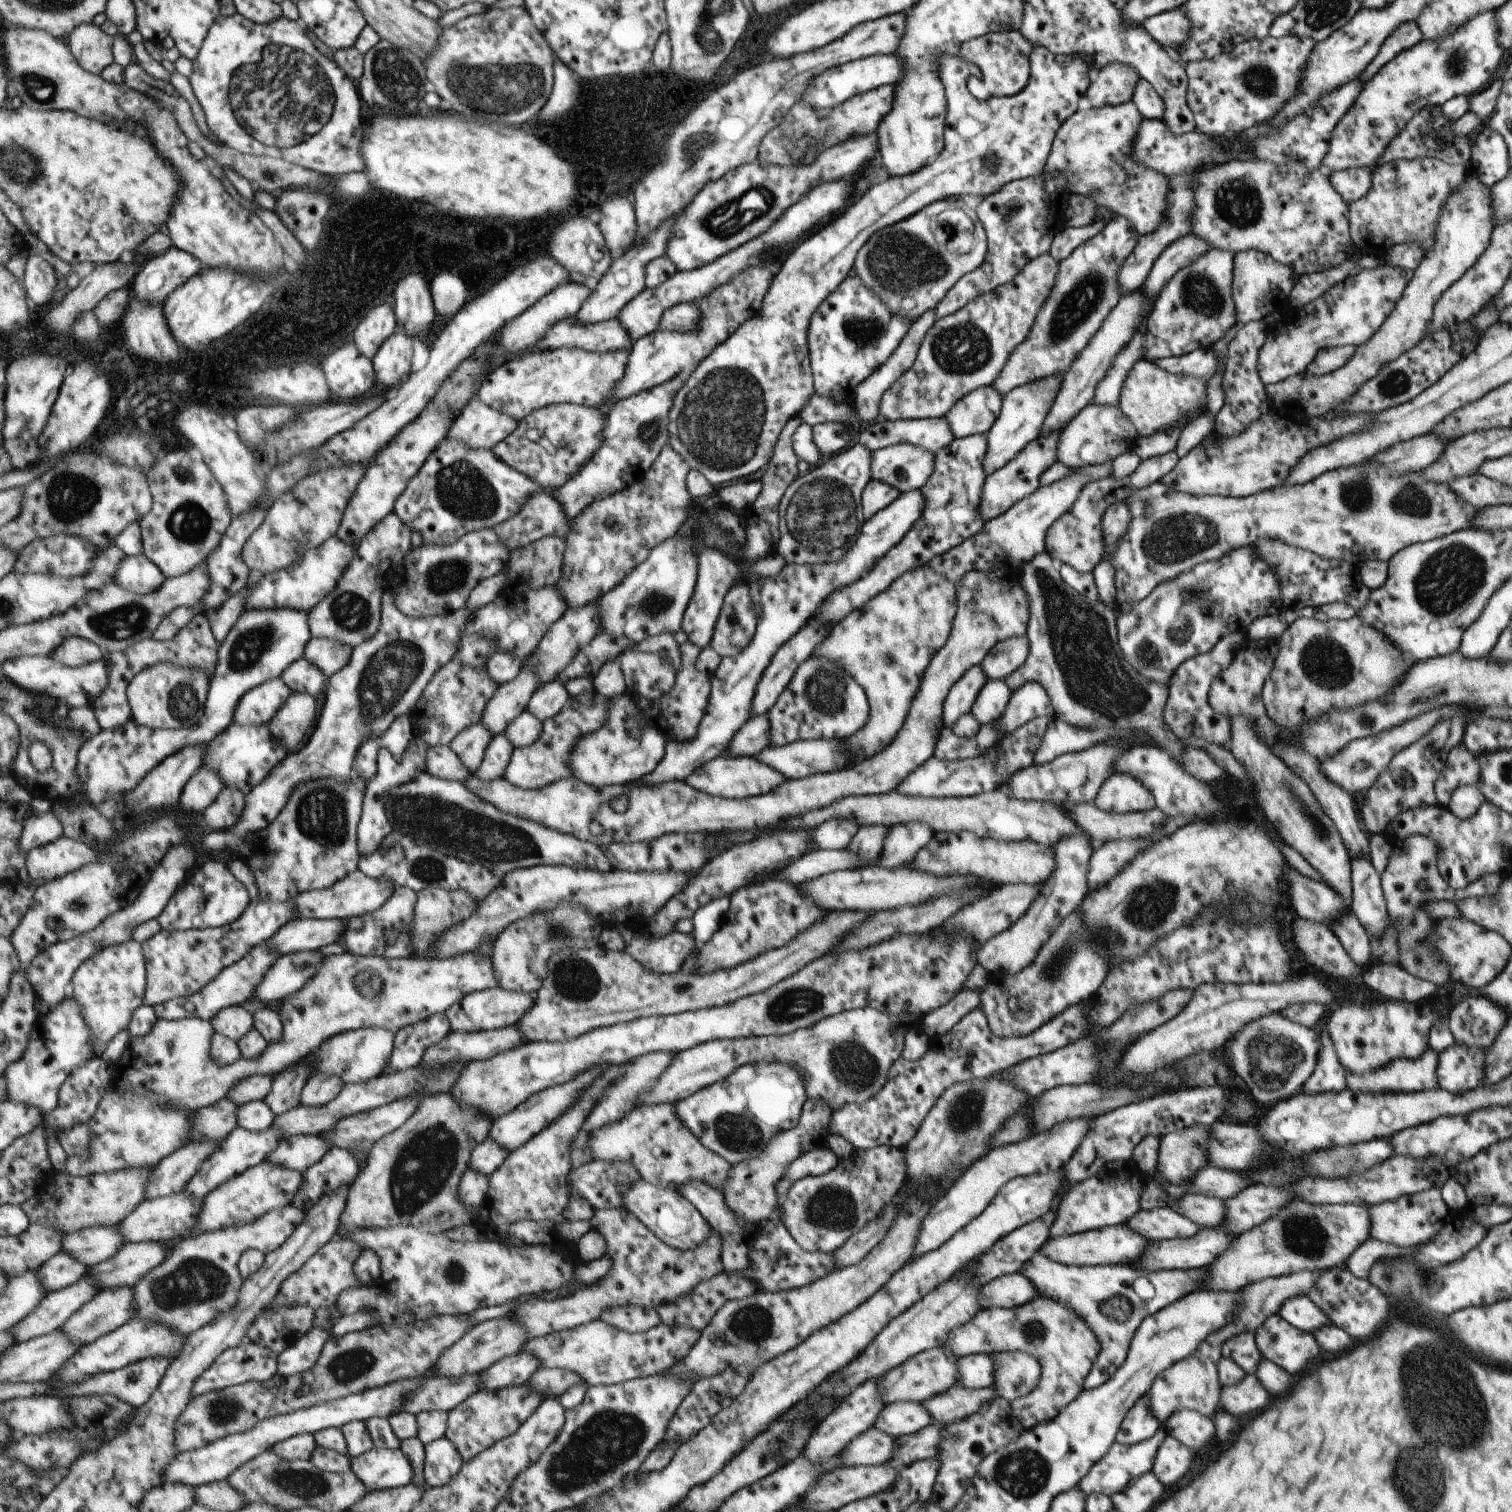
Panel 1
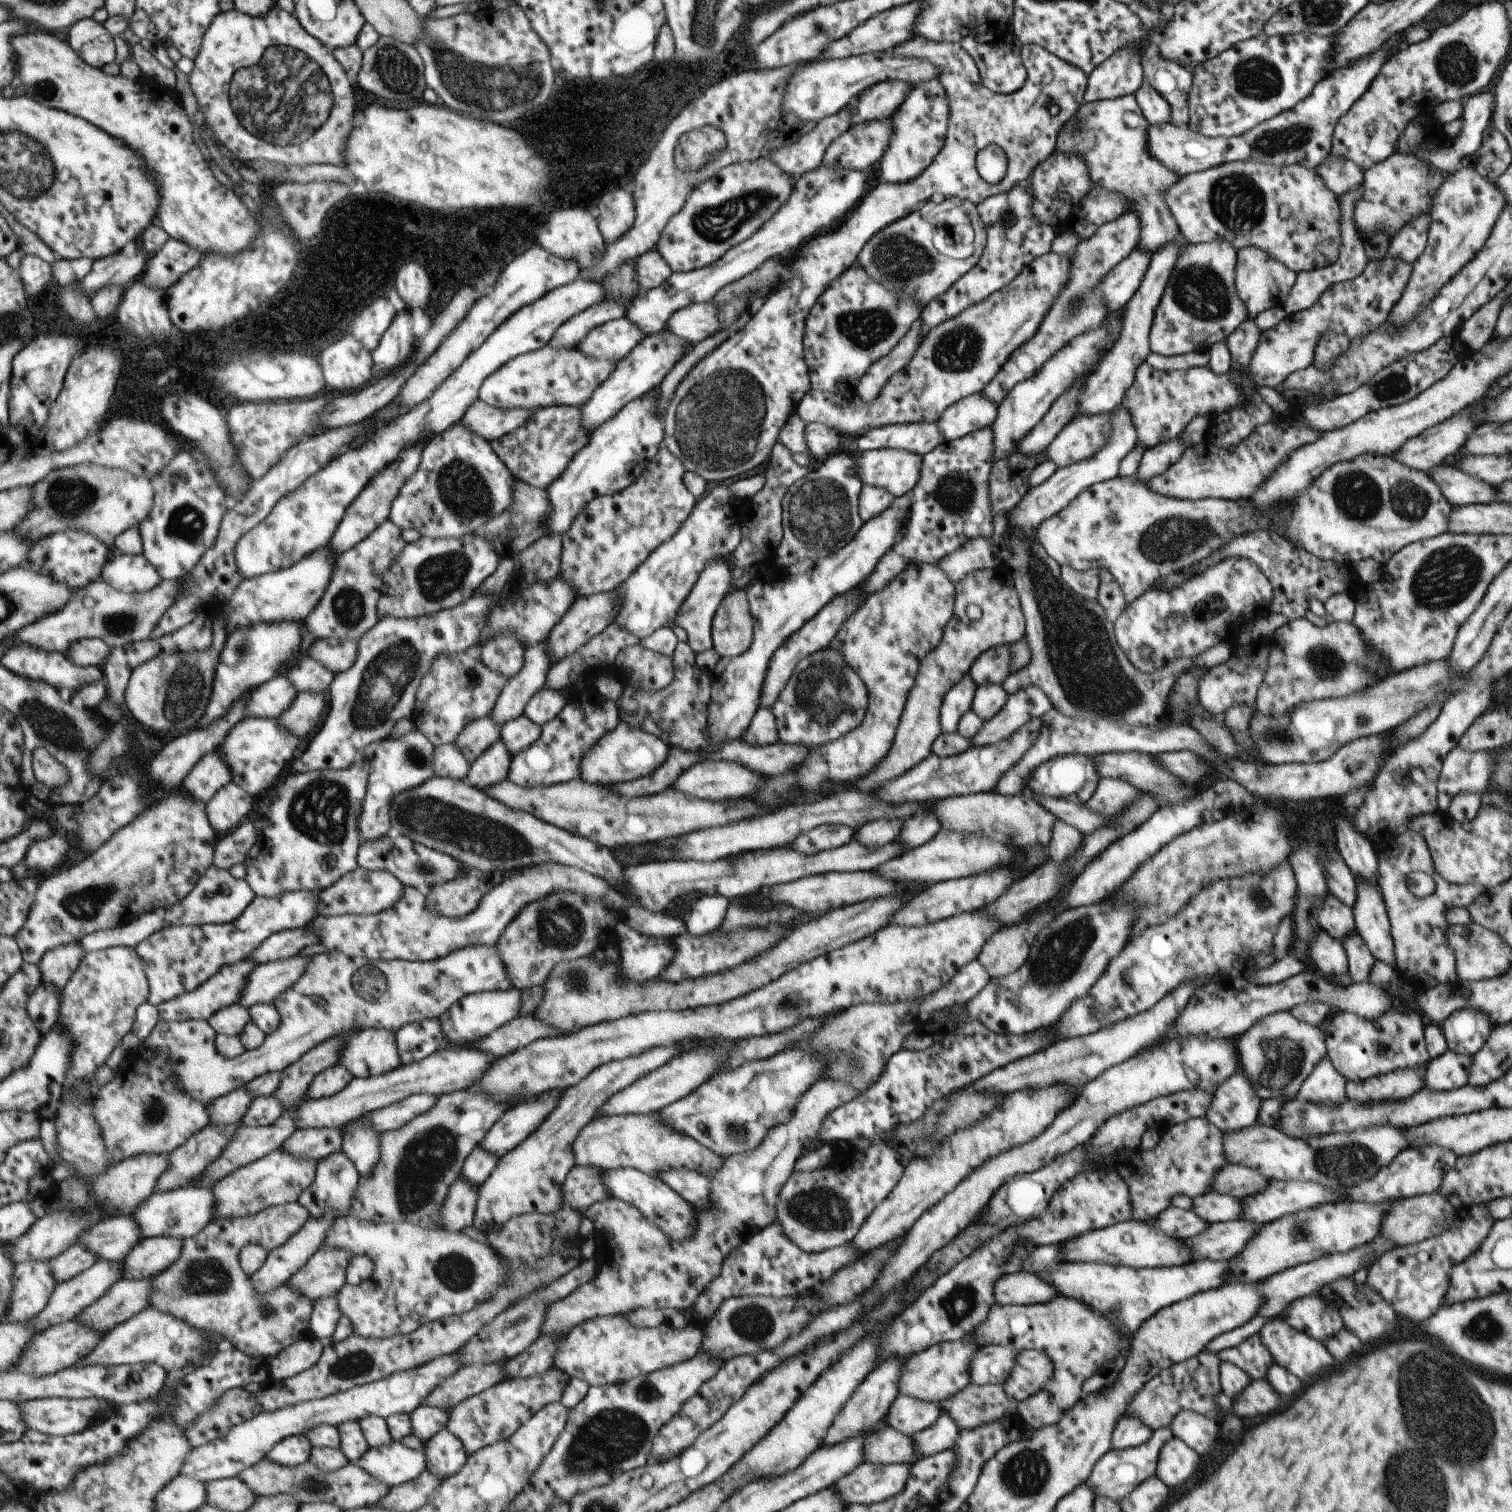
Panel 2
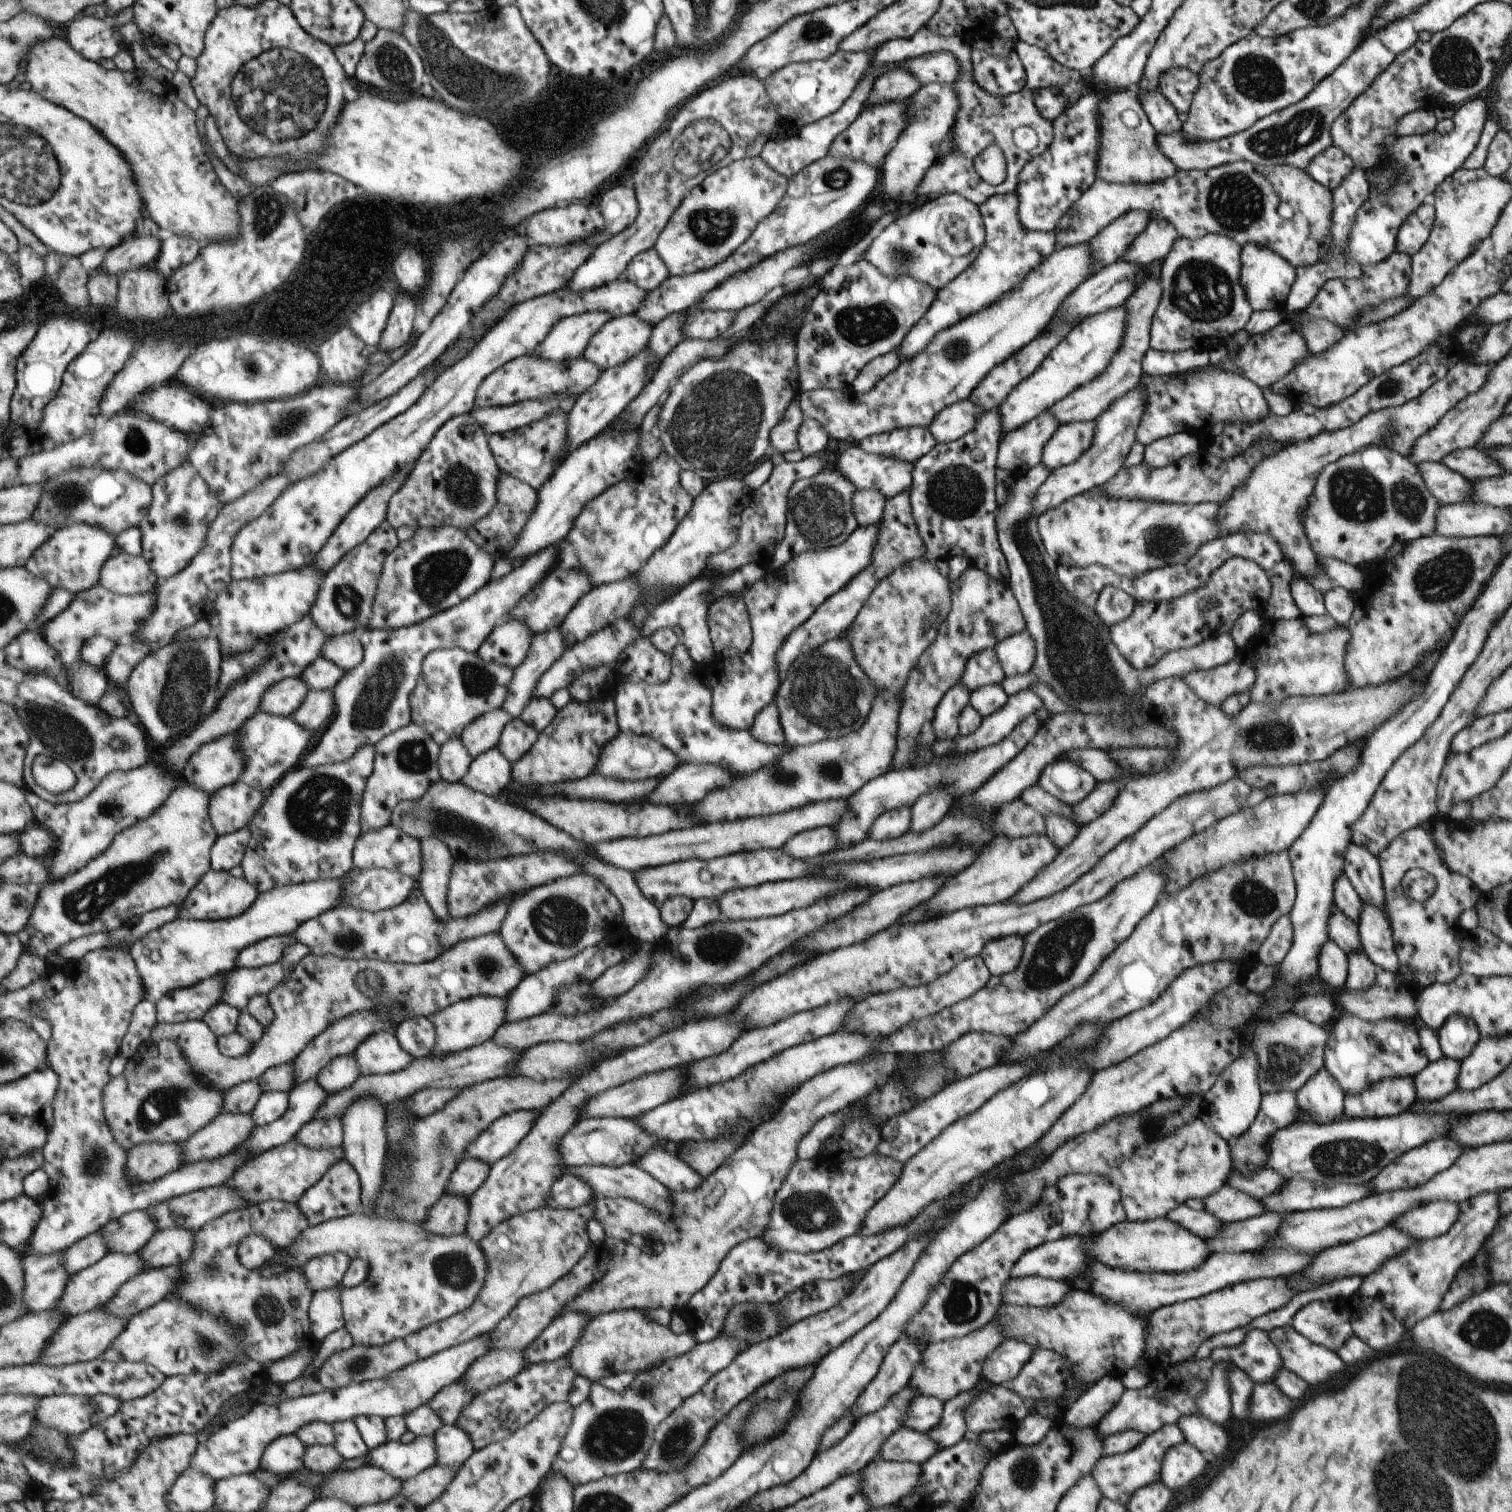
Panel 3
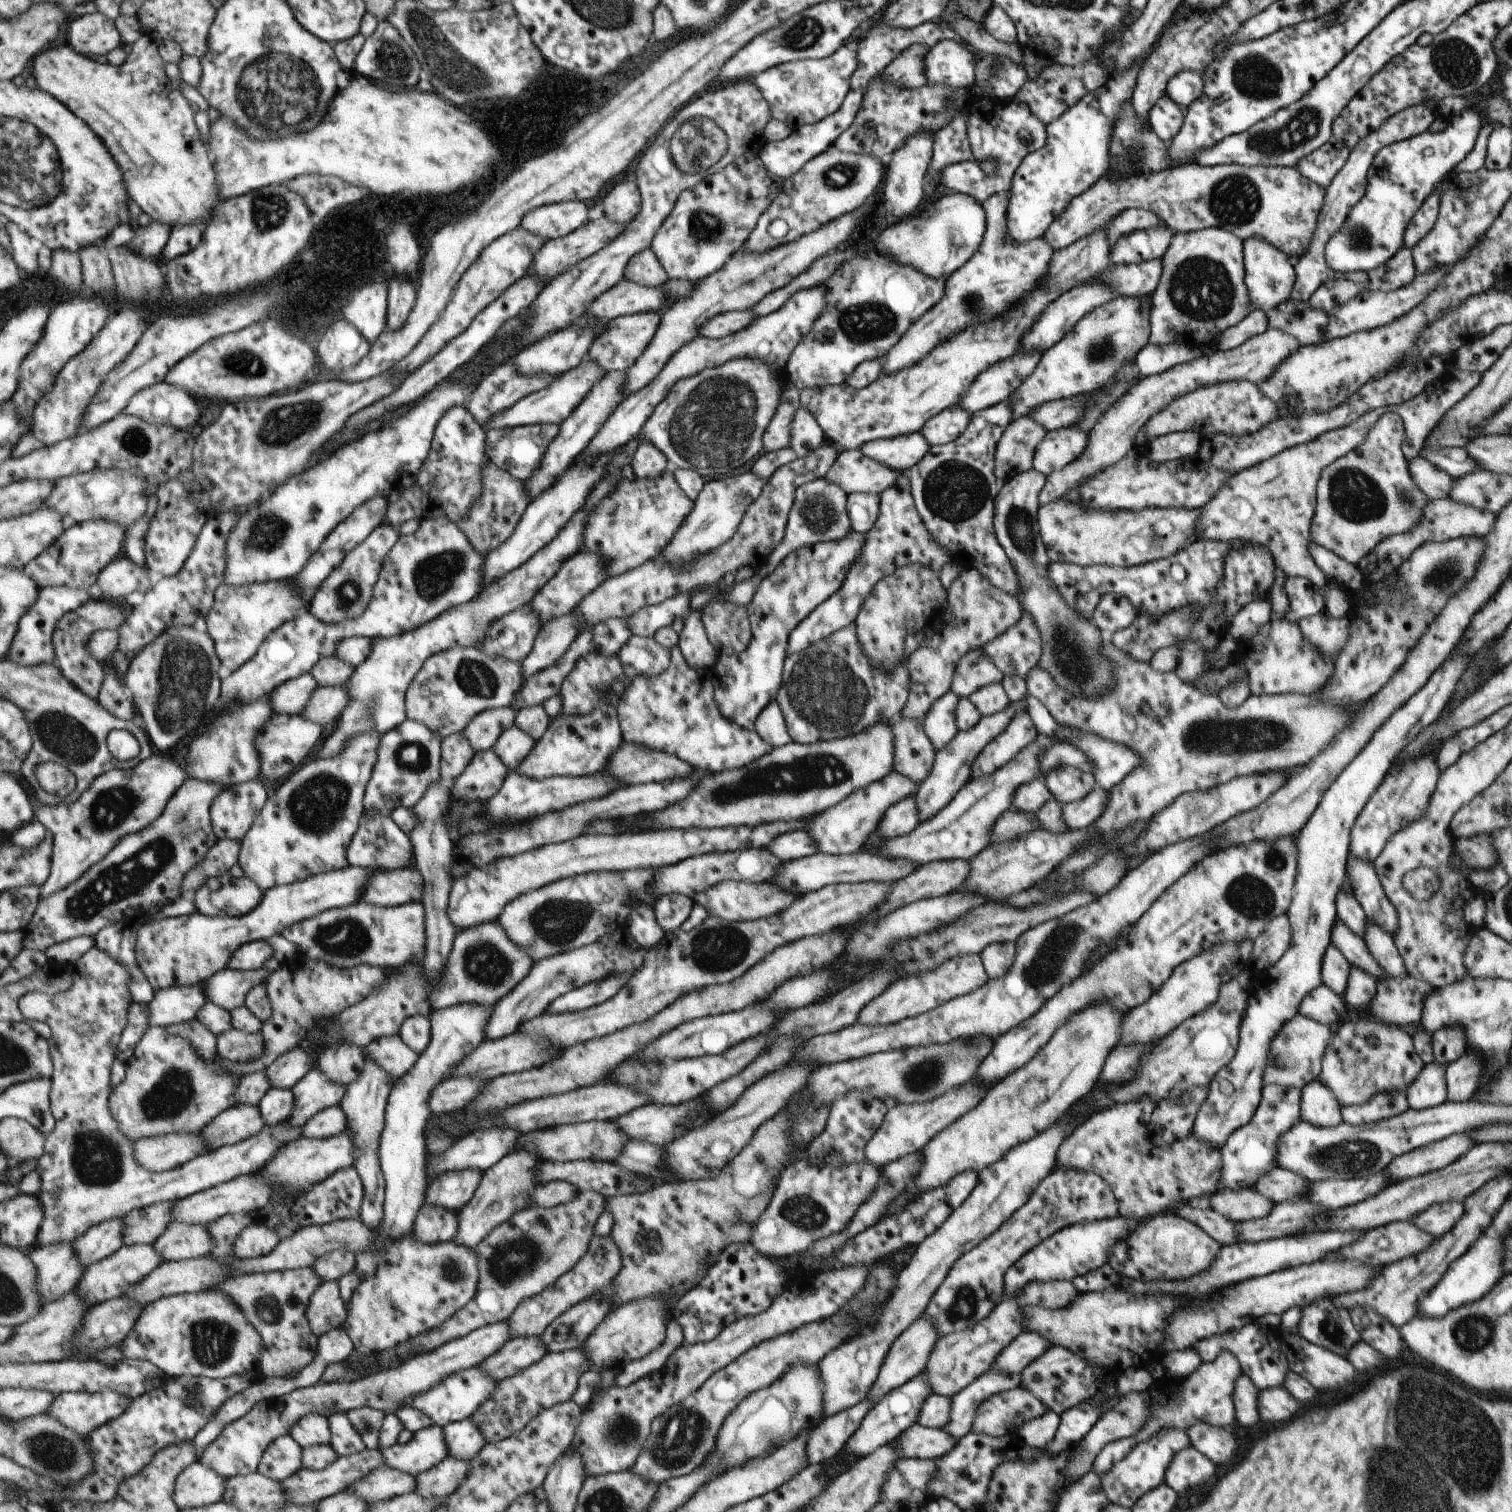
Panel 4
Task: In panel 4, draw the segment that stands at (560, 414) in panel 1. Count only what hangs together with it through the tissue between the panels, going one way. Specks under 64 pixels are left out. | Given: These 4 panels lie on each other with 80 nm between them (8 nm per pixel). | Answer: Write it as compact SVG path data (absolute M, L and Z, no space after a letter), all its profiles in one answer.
M543 423L515 428L491 429L484 431L484 444L487 446L489 462L508 472L522 483L527 483L540 467L540 460L548 444L557 436L558 424Z

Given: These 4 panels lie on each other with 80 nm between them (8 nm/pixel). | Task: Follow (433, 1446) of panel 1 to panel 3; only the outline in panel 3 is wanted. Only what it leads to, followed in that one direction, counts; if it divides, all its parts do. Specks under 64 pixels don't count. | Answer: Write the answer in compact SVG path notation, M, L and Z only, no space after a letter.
M457 1424L444 1425L435 1436L437 1450L439 1450L437 1464L440 1466L449 1464L453 1470L459 1471L475 1451L471 1439L469 1434Z

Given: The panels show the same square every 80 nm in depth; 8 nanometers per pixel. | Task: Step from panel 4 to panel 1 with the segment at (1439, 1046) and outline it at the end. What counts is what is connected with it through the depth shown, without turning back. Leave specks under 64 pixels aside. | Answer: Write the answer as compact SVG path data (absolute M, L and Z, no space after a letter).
M1479 995L1457 1002L1444 1021L1455 1044L1491 1048L1507 1019L1508 1012L1503 1005Z

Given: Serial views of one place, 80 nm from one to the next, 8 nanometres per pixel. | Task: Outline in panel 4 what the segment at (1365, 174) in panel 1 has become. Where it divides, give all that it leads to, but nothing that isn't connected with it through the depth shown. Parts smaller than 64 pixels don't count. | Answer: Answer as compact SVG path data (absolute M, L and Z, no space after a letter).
M1335 140L1322 144L1317 150L1298 160L1295 168L1307 180L1325 188L1347 160L1349 151Z

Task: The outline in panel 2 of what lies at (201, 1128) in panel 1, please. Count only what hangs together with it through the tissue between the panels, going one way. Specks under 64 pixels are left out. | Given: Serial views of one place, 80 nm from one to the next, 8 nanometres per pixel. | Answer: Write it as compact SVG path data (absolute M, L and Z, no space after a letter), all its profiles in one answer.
M247 1085L233 1090L229 1095L213 1102L210 1124L229 1126L229 1124L242 1121L252 1107L253 1100L255 1100L253 1092Z

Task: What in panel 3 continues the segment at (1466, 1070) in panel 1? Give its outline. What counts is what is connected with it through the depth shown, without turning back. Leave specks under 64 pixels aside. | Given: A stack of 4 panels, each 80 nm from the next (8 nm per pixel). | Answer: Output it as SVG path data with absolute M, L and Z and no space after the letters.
M1443 1057L1435 1062L1428 1062L1427 1066L1413 1077L1414 1102L1437 1102L1456 1090L1459 1064L1457 1060Z

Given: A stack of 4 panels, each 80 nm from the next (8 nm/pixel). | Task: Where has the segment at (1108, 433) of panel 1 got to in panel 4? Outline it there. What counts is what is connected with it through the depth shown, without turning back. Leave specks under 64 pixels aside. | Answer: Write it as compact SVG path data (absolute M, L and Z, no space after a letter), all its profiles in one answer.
M1075 425L1047 431L1036 444L1032 468L1047 476L1080 455L1088 441L1088 433Z

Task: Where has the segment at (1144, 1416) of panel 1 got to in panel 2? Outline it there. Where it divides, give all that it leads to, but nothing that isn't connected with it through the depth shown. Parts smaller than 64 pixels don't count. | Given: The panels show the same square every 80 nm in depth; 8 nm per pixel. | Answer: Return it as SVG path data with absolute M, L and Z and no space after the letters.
M1125 1414L1117 1420L1113 1432L1111 1432L1110 1450L1123 1450L1141 1445L1152 1431L1145 1428L1145 1424L1129 1414Z

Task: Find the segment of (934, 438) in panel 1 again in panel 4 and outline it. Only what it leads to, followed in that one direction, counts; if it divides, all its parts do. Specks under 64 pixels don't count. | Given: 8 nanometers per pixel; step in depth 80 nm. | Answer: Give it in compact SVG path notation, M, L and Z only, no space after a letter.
M915 431L888 439L872 440L863 443L859 449L870 459L905 472L912 464L921 460L929 447L926 438L919 431Z

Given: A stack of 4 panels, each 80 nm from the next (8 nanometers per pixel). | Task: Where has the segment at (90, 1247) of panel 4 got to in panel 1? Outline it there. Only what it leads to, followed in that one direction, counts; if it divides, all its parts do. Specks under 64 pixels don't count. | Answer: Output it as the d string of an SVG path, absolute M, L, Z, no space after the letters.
M61 1251L55 1258L39 1269L41 1284L48 1294L77 1284L90 1269L83 1260L77 1260L73 1254Z

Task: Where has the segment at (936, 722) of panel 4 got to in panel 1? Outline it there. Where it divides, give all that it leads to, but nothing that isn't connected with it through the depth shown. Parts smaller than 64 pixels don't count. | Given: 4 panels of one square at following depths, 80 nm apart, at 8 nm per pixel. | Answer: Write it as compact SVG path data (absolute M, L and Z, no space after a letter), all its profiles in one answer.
M975 665L953 683L942 704L943 726L950 728L957 718L970 712L977 693L986 682L981 665Z

